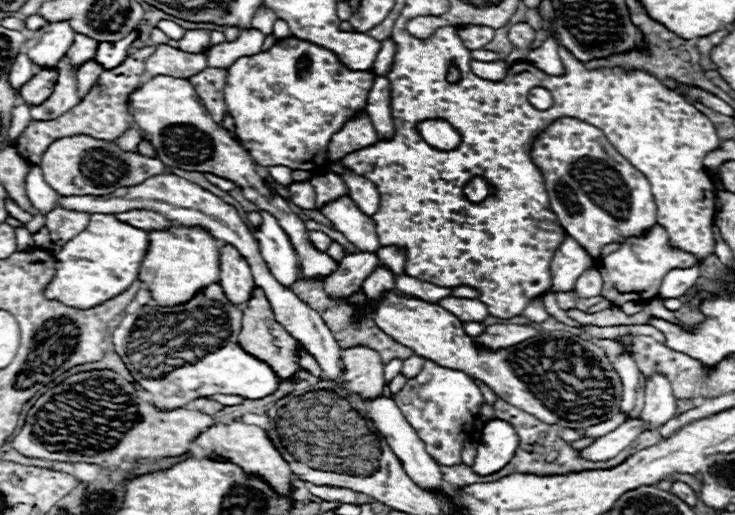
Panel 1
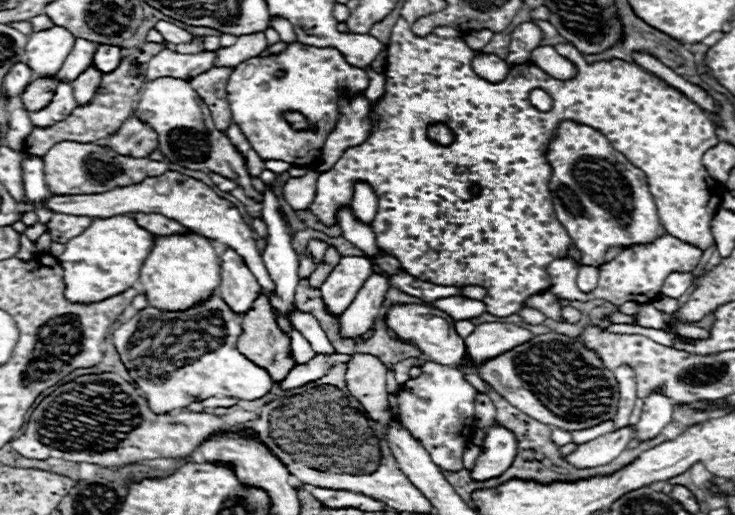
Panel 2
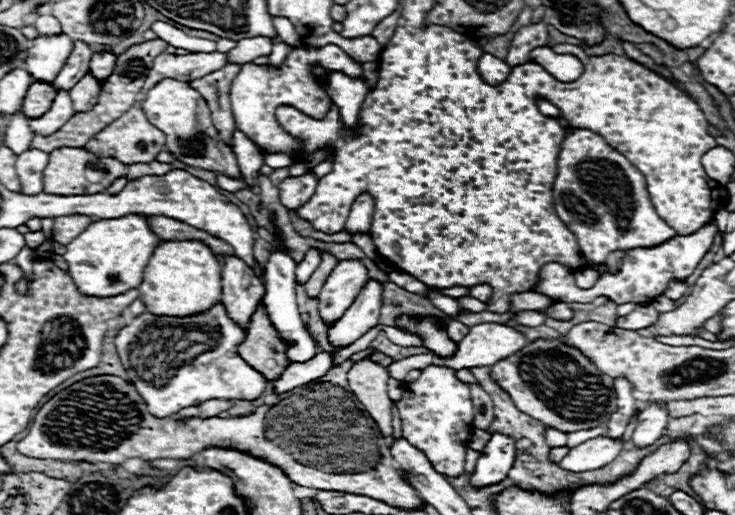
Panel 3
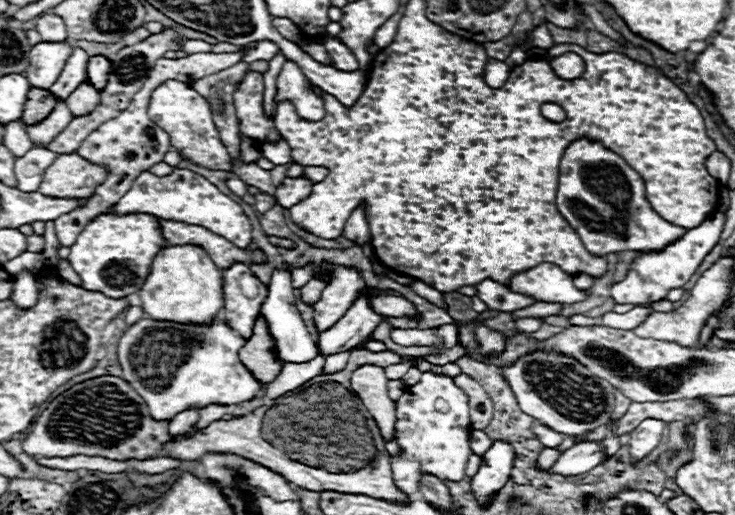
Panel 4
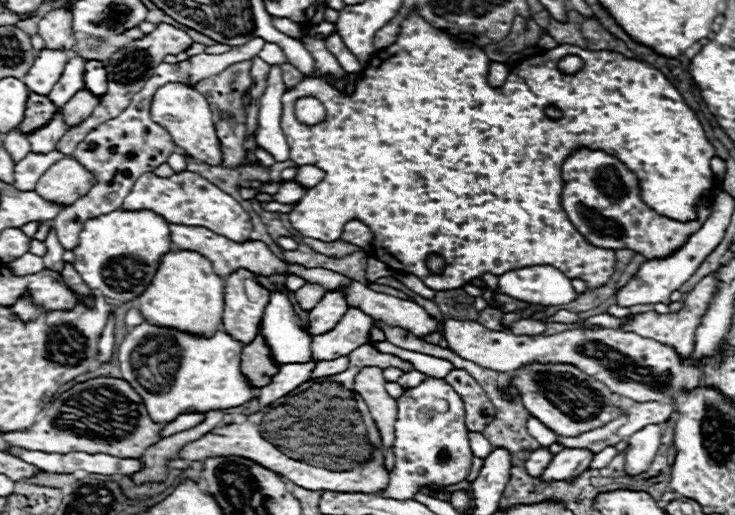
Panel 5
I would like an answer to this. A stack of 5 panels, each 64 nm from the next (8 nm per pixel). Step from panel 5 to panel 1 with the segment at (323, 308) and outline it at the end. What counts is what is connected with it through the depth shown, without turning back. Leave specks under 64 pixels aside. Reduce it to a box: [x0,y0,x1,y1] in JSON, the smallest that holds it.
[324,252,378,302]

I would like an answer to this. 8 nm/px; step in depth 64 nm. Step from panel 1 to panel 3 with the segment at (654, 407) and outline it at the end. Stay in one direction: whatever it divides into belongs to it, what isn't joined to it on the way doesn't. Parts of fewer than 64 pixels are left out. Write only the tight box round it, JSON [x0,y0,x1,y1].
[632,408,668,448]

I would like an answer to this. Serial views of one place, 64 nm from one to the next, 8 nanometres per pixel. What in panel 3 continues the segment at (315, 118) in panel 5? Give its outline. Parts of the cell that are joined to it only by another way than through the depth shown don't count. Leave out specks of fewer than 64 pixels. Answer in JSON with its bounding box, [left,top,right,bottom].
[230,44,362,158]

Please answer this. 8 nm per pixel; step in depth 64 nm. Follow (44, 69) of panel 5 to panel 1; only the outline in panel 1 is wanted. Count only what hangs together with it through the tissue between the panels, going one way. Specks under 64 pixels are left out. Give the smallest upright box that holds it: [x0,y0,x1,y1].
[24,22,74,68]

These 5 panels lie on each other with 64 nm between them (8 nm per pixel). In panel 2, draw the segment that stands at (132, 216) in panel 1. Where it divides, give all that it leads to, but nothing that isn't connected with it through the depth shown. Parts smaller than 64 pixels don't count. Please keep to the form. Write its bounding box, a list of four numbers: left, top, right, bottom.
[132,212,192,236]

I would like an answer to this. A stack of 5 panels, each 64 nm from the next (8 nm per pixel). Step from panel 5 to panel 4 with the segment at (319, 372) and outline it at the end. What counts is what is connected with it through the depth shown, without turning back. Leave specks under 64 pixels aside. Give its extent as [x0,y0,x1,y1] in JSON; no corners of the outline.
[322,352,350,374]

